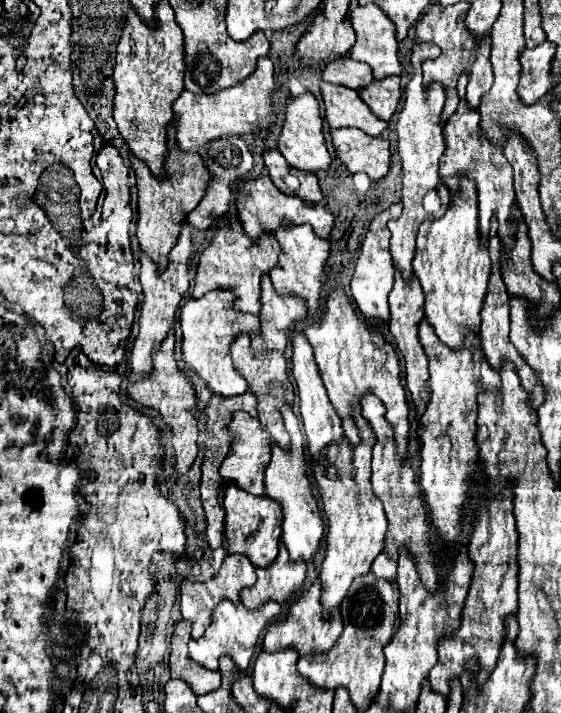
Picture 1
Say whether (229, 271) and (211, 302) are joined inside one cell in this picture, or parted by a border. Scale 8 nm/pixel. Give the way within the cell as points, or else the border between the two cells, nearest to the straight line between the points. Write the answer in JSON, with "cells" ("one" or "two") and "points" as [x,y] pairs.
{"cells":"two","points":[[190,299],[201,299],[203,297],[203,294],[211,293],[212,291],[229,291],[231,294],[234,294],[233,308],[237,312],[259,316]]}

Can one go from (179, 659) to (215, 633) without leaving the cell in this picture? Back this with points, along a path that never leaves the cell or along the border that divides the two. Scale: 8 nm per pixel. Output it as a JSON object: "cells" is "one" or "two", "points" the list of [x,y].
{"cells":"two","points":[[191,638],[191,641],[188,643],[190,657],[194,661],[196,661],[196,663],[202,665],[202,667],[206,667],[206,669],[219,670]]}

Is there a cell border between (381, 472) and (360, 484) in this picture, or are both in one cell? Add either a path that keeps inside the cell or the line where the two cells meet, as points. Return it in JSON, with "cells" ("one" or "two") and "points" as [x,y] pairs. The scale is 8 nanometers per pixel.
{"cells":"two","points":[[366,420],[376,436],[371,458],[371,482],[376,497],[383,503],[388,522],[386,533]]}

